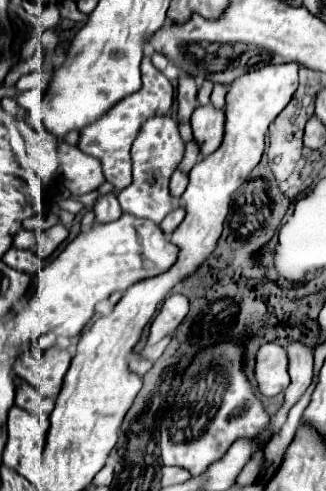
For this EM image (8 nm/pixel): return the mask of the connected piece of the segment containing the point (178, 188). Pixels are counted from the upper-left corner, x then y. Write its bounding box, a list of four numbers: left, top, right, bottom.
[170,171,188,199]

